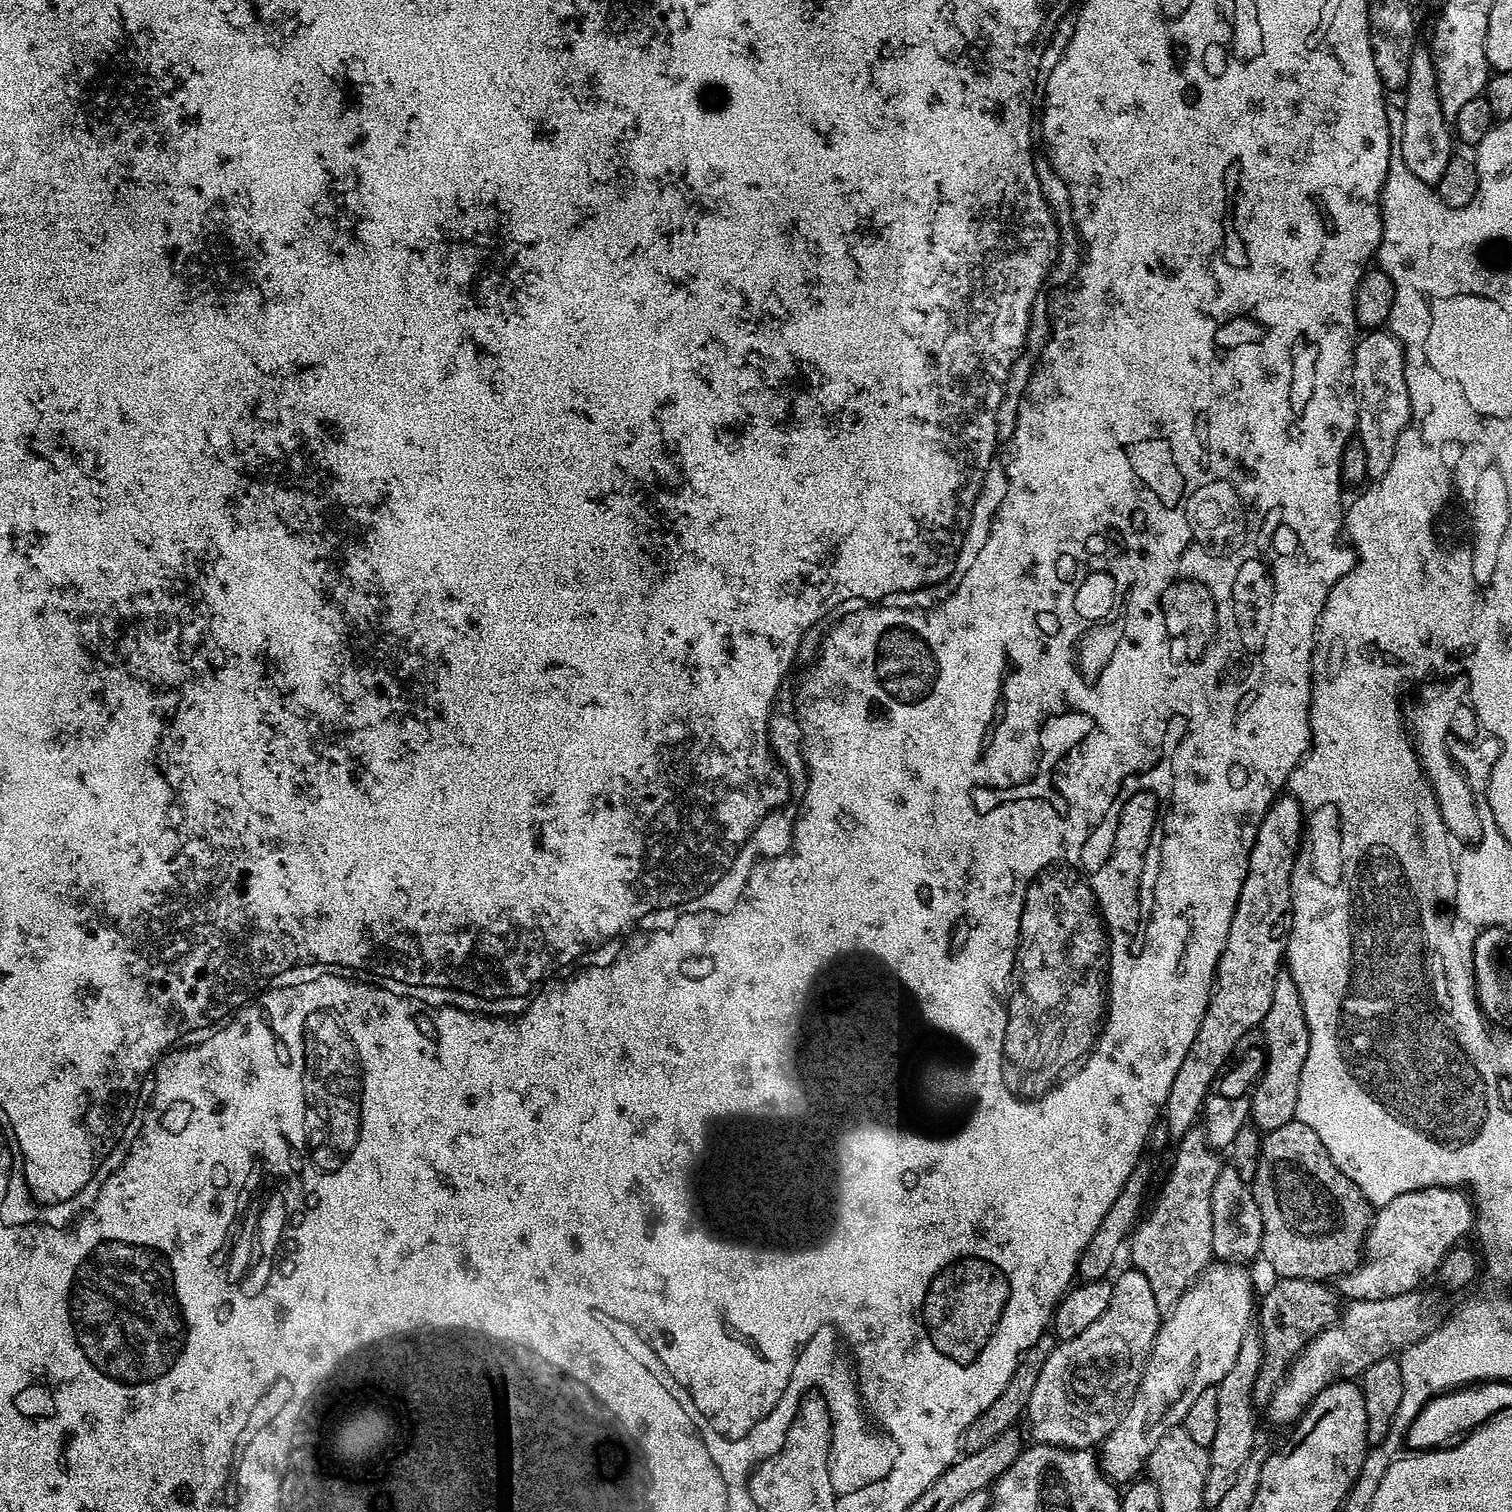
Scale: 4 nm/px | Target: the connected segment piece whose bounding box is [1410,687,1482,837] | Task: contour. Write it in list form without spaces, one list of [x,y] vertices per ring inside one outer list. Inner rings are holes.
[[[1421,687],[1418,694],[1420,695],[1420,701],[1413,706],[1412,716],[1410,712],[1410,732],[1414,737],[1416,754],[1420,758],[1420,763],[1424,765],[1424,775],[1431,782],[1436,800],[1440,803],[1442,822],[1448,827],[1450,834],[1458,834],[1466,837],[1482,834],[1480,820],[1476,820],[1476,808],[1472,808],[1473,796],[1468,796],[1468,788],[1464,788],[1464,784],[1468,780],[1459,766],[1452,761],[1452,753],[1446,750],[1446,745],[1444,744],[1444,728],[1448,728],[1448,716],[1452,716],[1452,704],[1456,704],[1456,692],[1444,692],[1444,688]]]

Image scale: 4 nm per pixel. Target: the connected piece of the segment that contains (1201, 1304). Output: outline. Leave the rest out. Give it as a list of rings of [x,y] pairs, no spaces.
[[[1213,1262],[1200,1273],[1196,1283],[1187,1288],[1178,1298],[1178,1302],[1163,1317],[1160,1329],[1156,1332],[1156,1341],[1148,1364],[1144,1367],[1144,1376],[1136,1391],[1136,1397],[1128,1408],[1128,1413],[1114,1426],[1114,1430],[1102,1445],[1098,1459],[1102,1471],[1109,1480],[1124,1486],[1137,1479],[1145,1471],[1150,1454],[1158,1442],[1172,1428],[1183,1425],[1186,1410],[1194,1406],[1194,1398],[1202,1394],[1202,1390],[1215,1388],[1222,1378],[1226,1378],[1226,1370],[1234,1366],[1234,1358],[1238,1358],[1238,1346],[1242,1346],[1244,1337],[1249,1335],[1248,1323],[1254,1320],[1254,1296],[1252,1300],[1252,1280],[1248,1277],[1247,1267],[1236,1262]]]

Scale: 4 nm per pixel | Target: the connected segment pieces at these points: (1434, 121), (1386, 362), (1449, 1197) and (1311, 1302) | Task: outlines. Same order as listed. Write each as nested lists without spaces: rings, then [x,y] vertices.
[[[1418,46],[1410,58],[1410,74],[1408,87],[1403,89],[1404,121],[1398,124],[1398,156],[1404,165],[1422,182],[1433,186],[1439,185],[1446,166],[1454,155],[1454,132],[1446,119],[1438,90],[1436,89],[1436,75],[1432,65],[1432,53],[1427,47]]]
[[[1368,330],[1357,339],[1354,350],[1356,427],[1368,455],[1369,473],[1379,474],[1390,466],[1398,438],[1412,418],[1410,394],[1404,377],[1404,348],[1387,330]]]
[[[1419,1188],[1398,1194],[1394,1202],[1376,1208],[1368,1236],[1364,1240],[1360,1265],[1353,1272],[1339,1277],[1338,1292],[1345,1301],[1394,1298],[1398,1294],[1415,1292],[1424,1279],[1431,1277],[1446,1258],[1446,1254],[1461,1243],[1460,1240],[1474,1228],[1474,1205],[1467,1191],[1459,1188]]]
[[[1285,1276],[1273,1281],[1268,1293],[1258,1300],[1258,1337],[1264,1345],[1264,1357],[1258,1378],[1254,1378],[1252,1391],[1252,1402],[1257,1406],[1267,1405],[1273,1388],[1284,1379],[1293,1360],[1319,1332],[1323,1332],[1328,1325],[1337,1323],[1342,1311],[1341,1297],[1333,1289],[1332,1293],[1327,1283]]]

